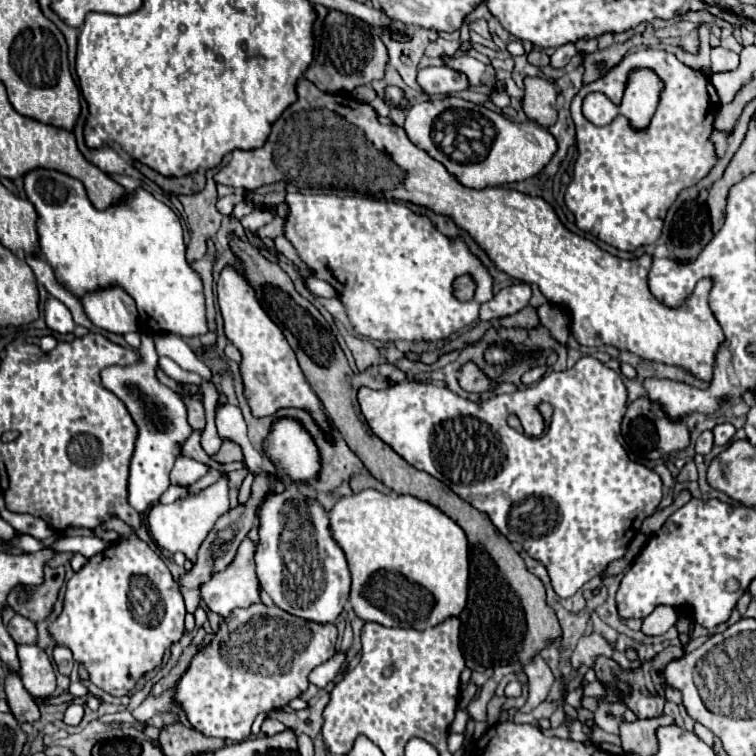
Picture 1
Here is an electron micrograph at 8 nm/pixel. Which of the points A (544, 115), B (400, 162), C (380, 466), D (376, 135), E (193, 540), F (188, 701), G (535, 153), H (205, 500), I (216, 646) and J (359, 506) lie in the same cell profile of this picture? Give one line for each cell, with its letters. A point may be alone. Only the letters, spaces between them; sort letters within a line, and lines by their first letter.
A
B D
C
E H
F I
G
J

